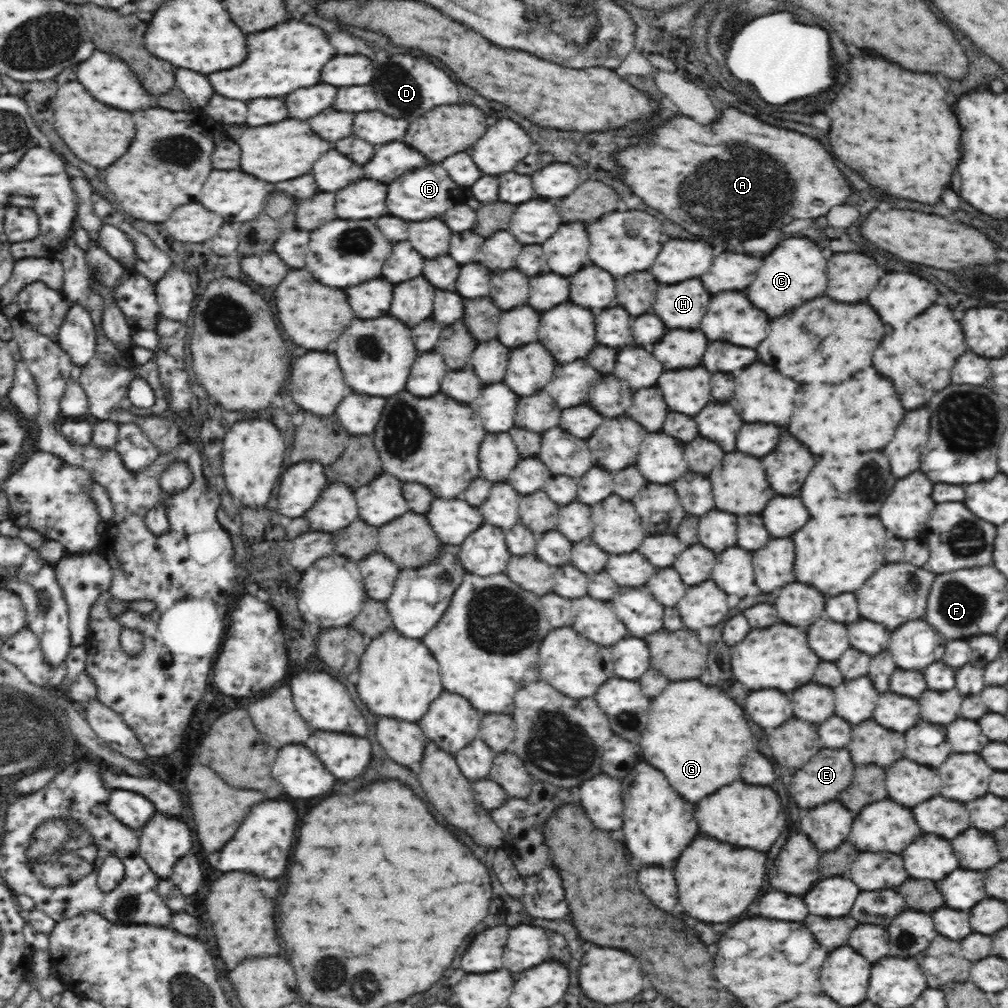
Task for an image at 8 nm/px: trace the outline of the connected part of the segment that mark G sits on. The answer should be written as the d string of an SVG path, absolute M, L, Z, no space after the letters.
M698 680L672 682L660 696L656 696L650 704L650 720L646 730L648 732L640 736L644 760L654 768L662 770L670 780L672 788L690 802L698 802L704 796L716 792L720 786L740 780L740 762L748 754L748 750L752 750L754 742L742 708L722 690L714 686L704 686Z

